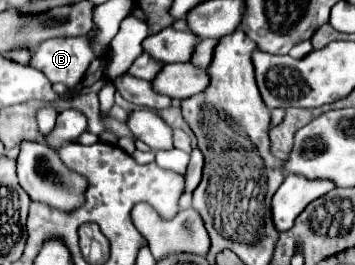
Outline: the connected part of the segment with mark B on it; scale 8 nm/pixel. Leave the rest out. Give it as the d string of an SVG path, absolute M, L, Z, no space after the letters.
M84 35L42 41L34 49L30 65L42 71L50 83L64 83L68 89L74 89L82 81L92 59L94 51L90 49L88 35Z

